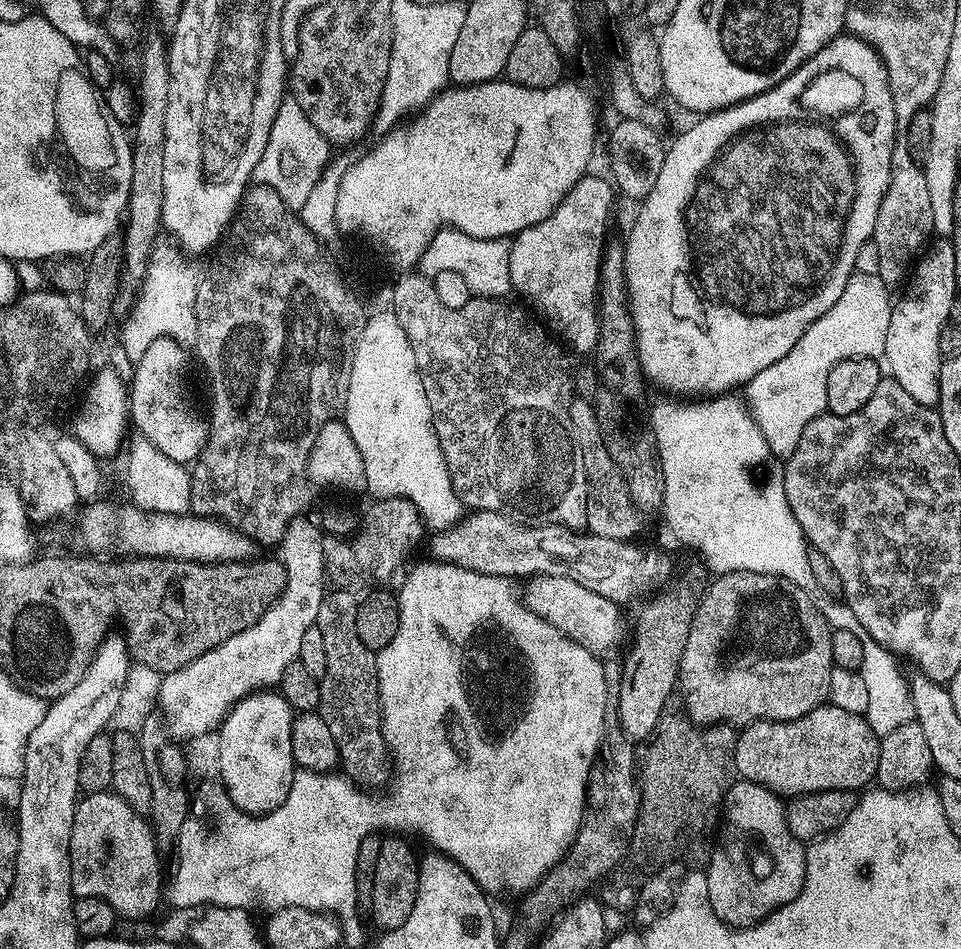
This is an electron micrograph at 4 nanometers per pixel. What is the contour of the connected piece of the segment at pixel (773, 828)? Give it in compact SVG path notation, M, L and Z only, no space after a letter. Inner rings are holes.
M740 778L730 786L722 809L723 828L719 833L718 843L713 847L712 861L706 865L710 906L714 906L723 924L731 924L739 929L752 928L761 924L774 910L786 906L786 902L798 898L806 874L806 848L801 840L790 834L785 807L785 801L781 797L760 784Z

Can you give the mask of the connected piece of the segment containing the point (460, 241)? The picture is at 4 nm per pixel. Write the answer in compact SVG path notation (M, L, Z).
M442 228L426 246L421 265L434 266L437 271L454 270L462 274L466 286L470 286L473 297L504 298L512 292L510 282L510 250L512 240L508 238L474 238L456 228Z

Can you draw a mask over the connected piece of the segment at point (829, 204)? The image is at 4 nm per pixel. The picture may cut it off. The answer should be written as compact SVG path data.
M841 34L833 38L825 48L818 50L818 54L810 57L801 68L794 70L778 86L774 86L757 96L752 96L749 100L743 100L740 104L731 104L729 108L721 108L701 115L697 120L700 121L697 124L690 125L673 144L671 141L667 145L664 161L662 162L662 174L658 174L657 180L654 181L654 190L650 190L650 194L644 196L642 203L639 205L639 208L641 207L640 213L637 214L632 229L626 232L624 273L628 283L628 307L632 309L632 322L636 331L636 356L640 360L641 373L647 379L649 376L664 392L677 392L680 396L698 396L694 398L715 398L721 394L731 393L736 390L732 388L738 387L739 384L740 387L747 385L748 381L754 378L754 374L766 370L766 366L774 366L774 362L778 362L778 358L786 358L786 354L790 354L794 342L798 342L798 338L802 338L804 331L818 318L822 318L822 314L826 314L826 310L830 310L830 306L834 306L834 302L838 302L838 298L842 298L842 290L846 290L846 282L856 271L858 250L862 249L864 243L871 241L874 222L878 218L878 206L882 206L884 187L890 182L892 155L897 142L896 119L894 118L888 72L884 69L880 55L868 45L867 40L859 40L857 36L851 34Z

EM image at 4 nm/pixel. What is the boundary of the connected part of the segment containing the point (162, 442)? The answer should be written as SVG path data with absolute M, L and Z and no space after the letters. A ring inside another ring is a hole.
M162 336L150 342L150 350L135 361L136 373L130 376L130 420L141 437L149 440L166 458L185 466L200 456L208 441L209 417L196 405L188 385L188 352L179 340Z

